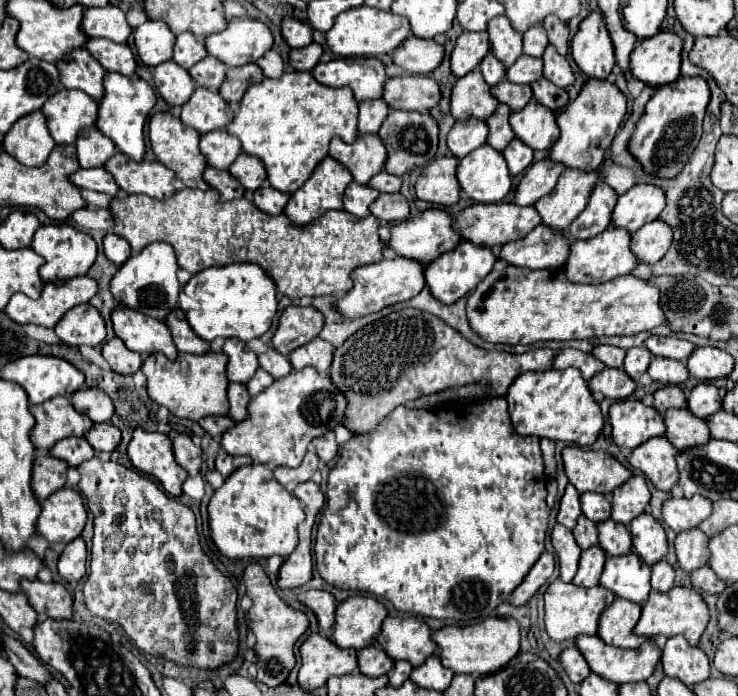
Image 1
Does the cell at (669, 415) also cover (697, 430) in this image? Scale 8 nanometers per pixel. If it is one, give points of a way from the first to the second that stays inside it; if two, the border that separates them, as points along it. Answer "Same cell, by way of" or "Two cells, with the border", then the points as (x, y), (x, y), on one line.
Same cell, by way of (685, 419)

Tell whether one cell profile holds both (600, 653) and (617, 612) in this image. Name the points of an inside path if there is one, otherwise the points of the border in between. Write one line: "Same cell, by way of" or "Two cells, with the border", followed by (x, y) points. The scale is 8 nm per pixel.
Two cells, with the border (597, 635), (597, 637), (601, 639), (601, 641), (604, 641), (606, 644), (621, 649), (638, 649), (645, 641), (648, 640)

